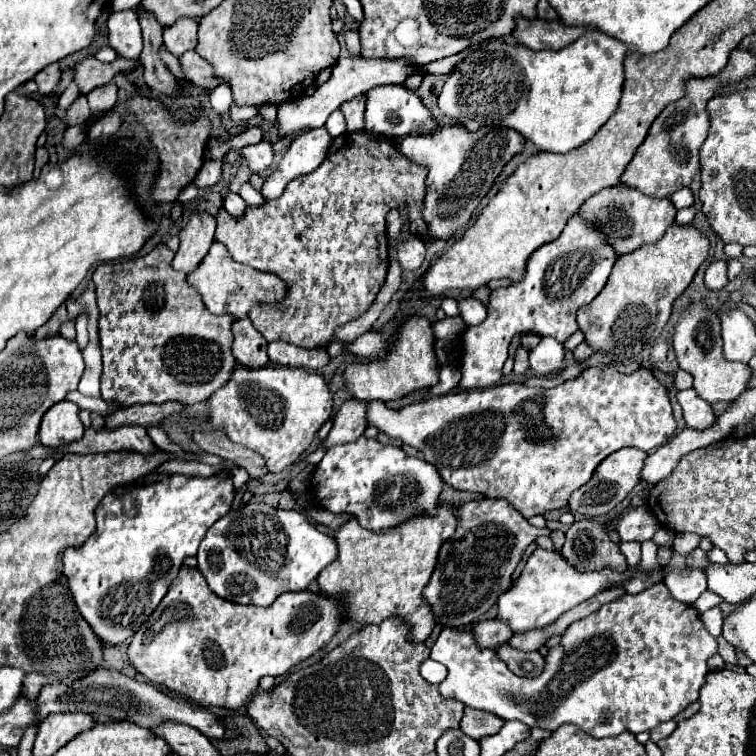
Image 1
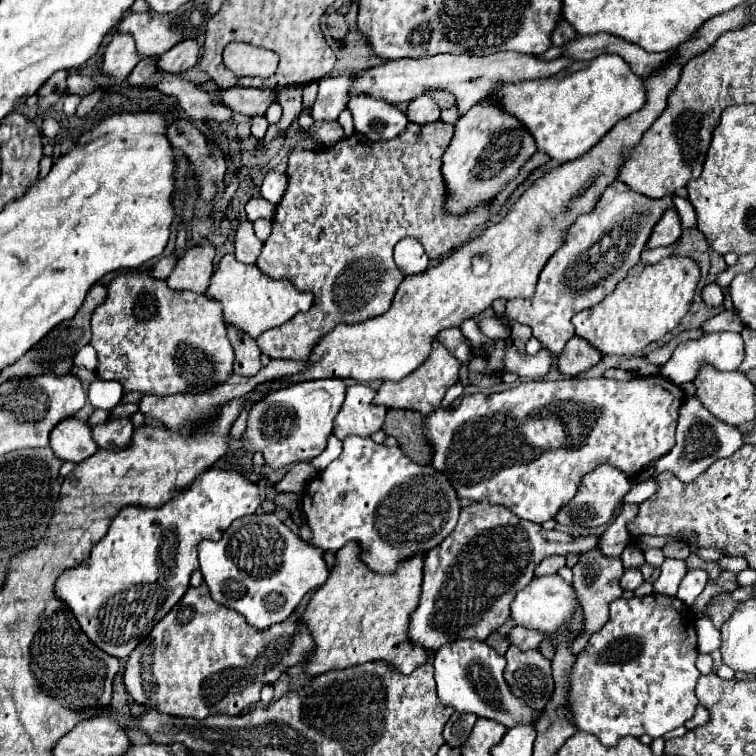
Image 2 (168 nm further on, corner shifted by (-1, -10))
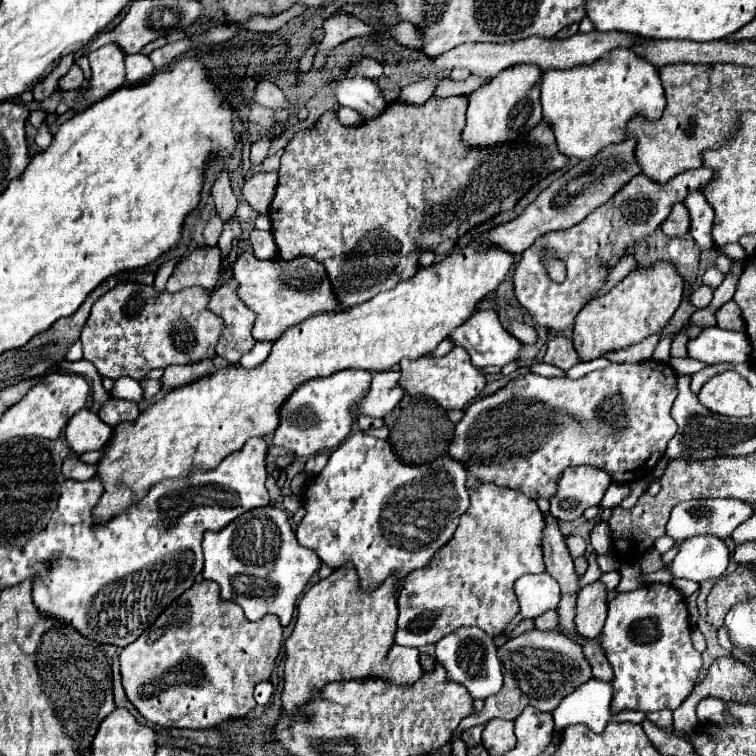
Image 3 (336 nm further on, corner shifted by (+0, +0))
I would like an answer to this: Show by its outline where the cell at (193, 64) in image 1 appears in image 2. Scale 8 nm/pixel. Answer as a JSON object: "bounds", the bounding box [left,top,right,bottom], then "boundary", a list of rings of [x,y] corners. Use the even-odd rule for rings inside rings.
{"bounds":[220,87,276,117],"boundary":[[[232,87],[220,91],[220,101],[236,113],[242,113],[246,117],[256,117],[256,115],[266,115],[268,107],[276,101],[276,93],[266,89]]]}

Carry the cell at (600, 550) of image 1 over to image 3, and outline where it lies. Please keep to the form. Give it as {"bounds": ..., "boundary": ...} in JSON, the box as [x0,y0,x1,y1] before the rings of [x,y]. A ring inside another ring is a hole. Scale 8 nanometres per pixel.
{"bounds":[577,583,607,637],"boundary":[[[589,583],[579,591],[577,599],[577,631],[587,637],[599,637],[607,619],[607,589],[603,583]]]}

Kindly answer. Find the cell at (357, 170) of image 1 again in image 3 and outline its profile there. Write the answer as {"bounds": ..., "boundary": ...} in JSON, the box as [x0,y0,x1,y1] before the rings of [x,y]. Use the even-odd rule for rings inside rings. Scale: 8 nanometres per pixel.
{"bounds":[267,97,567,311],"boundary":[[[431,97],[421,107],[393,101],[381,117],[375,117],[373,121],[363,121],[355,127],[343,127],[335,119],[333,111],[325,111],[313,127],[297,131],[295,137],[285,147],[285,153],[281,157],[279,185],[277,185],[275,197],[273,197],[269,211],[267,211],[269,217],[271,217],[271,233],[273,233],[273,239],[275,239],[275,245],[277,245],[279,259],[295,259],[299,255],[305,255],[305,257],[311,257],[317,263],[321,263],[325,267],[327,275],[329,275],[333,295],[337,297],[337,303],[339,303],[339,311],[347,311],[355,305],[361,305],[361,303],[373,299],[381,291],[393,289],[399,281],[413,277],[413,269],[417,269],[417,265],[419,265],[417,257],[415,257],[417,247],[429,249],[437,255],[447,255],[461,235],[465,235],[475,225],[495,217],[497,213],[511,209],[539,179],[547,177],[549,173],[553,173],[555,169],[561,169],[567,163],[567,157],[557,151],[557,145],[553,141],[553,133],[549,133],[549,127],[545,123],[539,123],[529,135],[525,135],[525,137],[513,141],[513,143],[487,147],[487,149],[471,149],[471,147],[463,145],[461,143],[461,129],[465,127],[465,111],[467,111],[467,99],[465,97],[447,97],[447,99]]]}

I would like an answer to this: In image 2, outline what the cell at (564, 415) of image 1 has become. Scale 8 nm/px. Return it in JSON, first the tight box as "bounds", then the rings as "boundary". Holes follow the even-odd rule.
{"bounds":[426,375,682,523],"boundary":[[[662,375],[634,377],[630,381],[604,377],[524,381],[518,387],[500,393],[468,395],[458,409],[438,409],[430,413],[426,417],[426,437],[434,445],[432,465],[450,479],[460,499],[488,499],[494,505],[512,509],[520,519],[544,523],[554,519],[558,509],[570,503],[578,491],[578,481],[598,465],[614,465],[634,479],[644,467],[666,455],[674,447],[678,407],[682,401],[682,387],[662,379]]]}

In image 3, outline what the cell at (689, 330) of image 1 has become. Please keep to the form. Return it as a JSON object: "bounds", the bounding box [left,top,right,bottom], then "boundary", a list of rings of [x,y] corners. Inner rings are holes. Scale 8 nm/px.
{"bounds":[699,371,751,417],"boundary":[[[725,371],[721,375],[715,375],[701,387],[699,401],[713,413],[745,417],[751,415],[747,411],[747,395],[749,383],[737,371]]]}

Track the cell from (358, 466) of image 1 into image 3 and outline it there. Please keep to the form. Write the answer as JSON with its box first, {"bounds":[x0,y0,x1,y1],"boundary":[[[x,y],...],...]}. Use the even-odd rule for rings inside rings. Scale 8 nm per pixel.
{"bounds":[295,431,469,591],"boundary":[[[363,431],[351,433],[329,457],[325,469],[311,479],[305,491],[305,517],[295,529],[301,545],[313,549],[323,563],[337,569],[353,563],[363,589],[381,585],[391,573],[397,573],[397,591],[403,579],[429,563],[439,547],[443,547],[459,523],[459,517],[469,507],[469,493],[465,487],[467,471],[451,457],[439,457],[425,465],[405,465],[393,453],[389,441],[375,439]]]}

